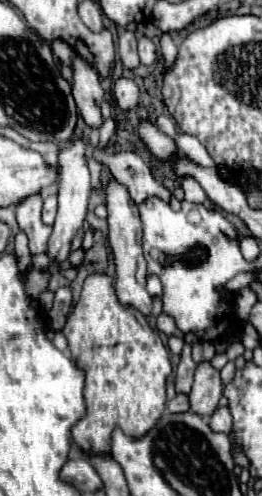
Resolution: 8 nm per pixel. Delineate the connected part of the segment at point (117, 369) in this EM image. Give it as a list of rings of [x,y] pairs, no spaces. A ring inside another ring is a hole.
[[[93,273],[85,279],[81,299],[75,303],[67,323],[63,327],[63,335],[69,341],[71,359],[77,367],[85,371],[85,405],[87,413],[81,421],[77,421],[71,429],[73,441],[85,453],[109,453],[109,439],[113,427],[121,427],[129,437],[145,435],[157,419],[165,411],[165,381],[171,373],[169,351],[165,349],[159,335],[149,327],[147,319],[131,307],[123,307],[117,301],[113,279],[107,273]]]

